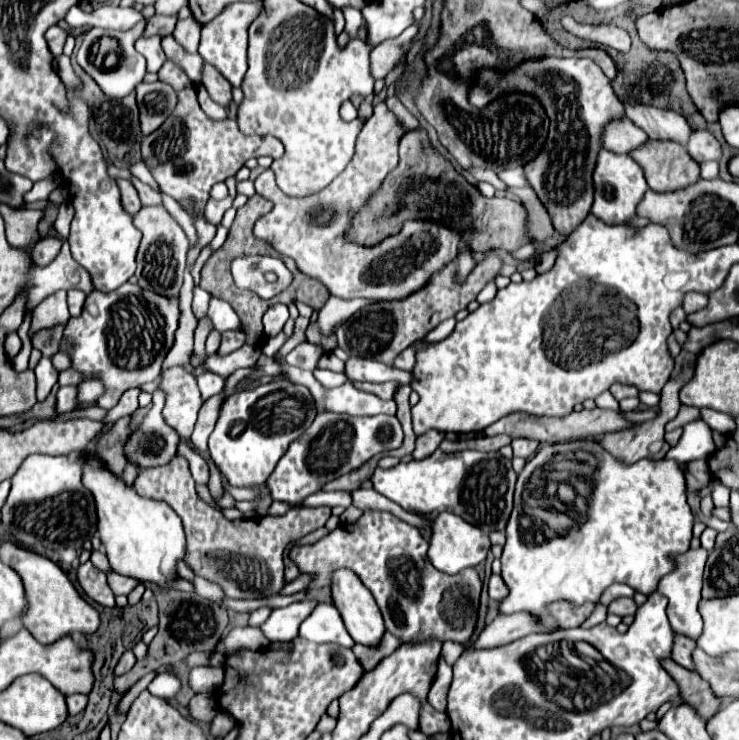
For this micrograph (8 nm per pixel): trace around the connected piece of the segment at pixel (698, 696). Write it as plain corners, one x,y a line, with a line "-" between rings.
663,659
661,663
663,663
663,669
677,681
679,691
681,691
681,697
685,699
685,703
689,703
691,707
695,707
695,711
703,719
709,719
711,715
715,715
715,711
719,711
721,703
713,695
709,683
705,679
701,679
695,671
689,671
685,667
679,667
671,659

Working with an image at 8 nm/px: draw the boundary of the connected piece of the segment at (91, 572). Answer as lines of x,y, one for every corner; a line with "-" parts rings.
91,561
79,565
77,579
79,579
81,589
95,603
99,603
103,607
115,607
115,597
113,597
113,591
109,589
109,585
107,585
107,577
101,571
97,571

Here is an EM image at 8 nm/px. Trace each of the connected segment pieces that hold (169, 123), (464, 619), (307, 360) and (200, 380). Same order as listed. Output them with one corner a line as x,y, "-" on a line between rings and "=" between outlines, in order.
165,61
157,73
159,81
169,83
177,93
177,107
171,117
141,141
141,157
161,191
173,199
195,199
195,207
203,213
209,199
209,191
215,183
221,183
235,175
247,159
269,155
273,159
283,155
283,143
271,135
243,135
233,119
215,121
209,119
197,103
197,91
193,81
171,61
=
365,511
359,517
359,521
337,527
335,531
331,531
327,537
323,537
315,545
293,547
291,559
299,565
301,573
311,573
315,577
311,583
313,589
329,587
329,573
337,571
337,569
349,567
351,571
355,571
359,575
359,579
363,581
363,585
375,597
375,601
381,609
383,621
385,621
385,629
391,631
397,639
401,639
403,645
405,643
423,643
423,641
431,641
431,639
437,639
441,643
455,641
455,643
465,645
475,631
477,611
479,611
479,593
481,593
477,571
473,567
467,567
467,569
459,571
457,575
447,575
447,573
437,571
435,567
429,567
427,541
421,537
417,527
397,519
395,515
391,515
387,511
=
305,341
305,343
297,345
297,347
287,355
287,365
295,365
295,367
301,367
301,369
313,371
321,355
323,355
323,347
=
203,371
199,377
197,377
197,385
199,385
199,391
201,391
201,397
207,401
209,397
213,395
219,395
221,389
223,389
223,383
225,379
217,373
211,373
211,371

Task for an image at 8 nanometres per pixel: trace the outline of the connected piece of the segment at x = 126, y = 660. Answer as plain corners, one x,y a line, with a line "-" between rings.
125,651
123,657
119,659
117,667
115,667
115,675
125,675
125,673
129,673
133,665
135,665
135,655
133,655
133,651

